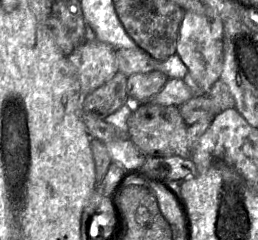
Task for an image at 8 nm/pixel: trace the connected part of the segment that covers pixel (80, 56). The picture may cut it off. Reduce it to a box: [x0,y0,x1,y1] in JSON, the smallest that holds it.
[68,39,118,95]

